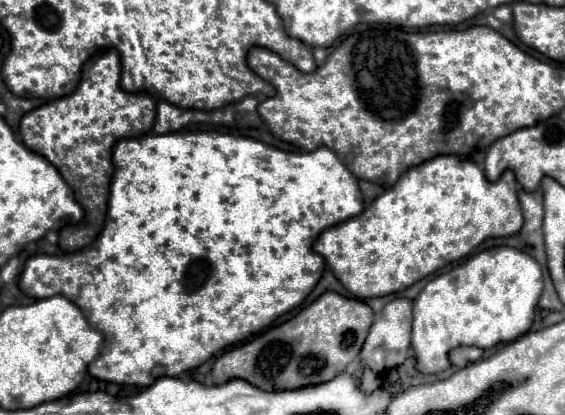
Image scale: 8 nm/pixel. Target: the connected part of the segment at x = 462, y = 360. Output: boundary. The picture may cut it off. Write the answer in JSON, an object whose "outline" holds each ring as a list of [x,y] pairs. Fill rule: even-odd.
{"outline":[[[461,346],[461,348],[451,350],[451,354],[449,354],[451,362],[453,362],[457,368],[465,368],[467,364],[477,362],[481,356],[483,356],[483,350],[477,348],[477,346],[469,346],[469,348],[467,348],[467,346]]]}

